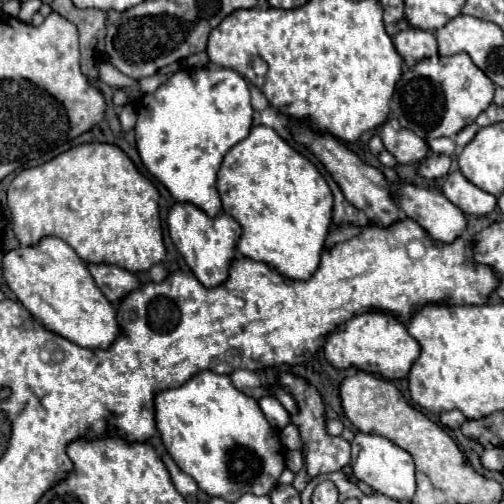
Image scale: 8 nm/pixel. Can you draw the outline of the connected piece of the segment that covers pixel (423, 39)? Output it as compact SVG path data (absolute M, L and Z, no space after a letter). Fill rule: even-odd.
M409 27L401 33L397 33L393 37L393 43L409 67L413 67L421 59L437 55L437 41L431 31Z

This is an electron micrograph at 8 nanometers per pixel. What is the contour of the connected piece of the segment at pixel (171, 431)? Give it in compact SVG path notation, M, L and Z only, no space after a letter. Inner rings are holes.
M199 371L177 389L159 391L155 395L155 421L165 451L187 475L197 481L199 489L211 497L223 497L233 503L243 493L267 495L277 485L277 479L285 469L285 451L279 441L279 433L275 433L269 425L257 401L233 387L229 375Z

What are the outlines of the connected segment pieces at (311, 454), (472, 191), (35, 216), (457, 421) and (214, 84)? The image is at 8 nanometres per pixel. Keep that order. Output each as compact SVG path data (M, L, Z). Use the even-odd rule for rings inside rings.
M279 373L279 385L297 401L297 413L291 413L291 423L299 429L299 435L303 439L303 451L305 451L305 465L307 475L317 477L321 473L339 471L343 465L351 461L351 449L349 443L343 437L331 437L327 433L327 417L325 417L325 403L319 395L319 391L305 379L293 373Z
M453 171L447 175L445 185L443 185L443 195L453 205L463 209L465 215L485 217L497 207L497 197L479 189L471 181L467 181L461 171Z
M113 143L75 145L43 165L21 171L7 189L13 231L21 245L35 245L41 237L53 235L71 245L85 263L109 263L131 273L147 271L151 265L165 259L157 201L157 187L143 173L139 173L129 155Z
M447 411L447 413L441 413L441 423L445 425L445 427L449 427L449 429L457 429L457 427L461 427L461 423L463 423L463 413L461 411Z
M181 69L155 93L145 95L139 103L135 139L143 165L157 177L173 195L175 201L193 203L209 217L221 211L221 199L215 189L215 179L225 153L239 141L243 141L251 129L253 107L249 103L249 89L243 77L233 69Z

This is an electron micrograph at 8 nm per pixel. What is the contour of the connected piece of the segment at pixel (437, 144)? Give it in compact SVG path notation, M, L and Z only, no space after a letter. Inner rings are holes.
M439 137L439 139L429 139L427 141L429 143L429 149L433 151L433 153L441 153L441 155L455 155L455 151L457 151L457 145L453 143L453 139L449 139L449 137Z

